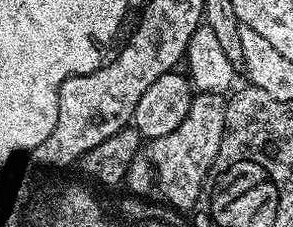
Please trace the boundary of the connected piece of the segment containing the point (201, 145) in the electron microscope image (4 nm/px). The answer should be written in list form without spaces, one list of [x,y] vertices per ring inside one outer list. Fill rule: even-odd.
[[[196,92],[190,102],[190,110],[186,110],[186,118],[182,118],[182,122],[178,126],[174,126],[174,130],[170,130],[170,134],[162,134],[147,145],[148,157],[146,160],[154,173],[155,187],[157,189],[160,187],[161,194],[168,199],[165,201],[176,210],[193,209],[195,204],[200,201],[200,191],[206,182],[206,174],[210,170],[214,158],[218,158],[218,150],[222,146],[222,134],[226,122],[225,103],[225,97],[219,92]]]

